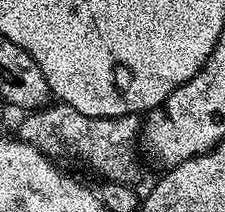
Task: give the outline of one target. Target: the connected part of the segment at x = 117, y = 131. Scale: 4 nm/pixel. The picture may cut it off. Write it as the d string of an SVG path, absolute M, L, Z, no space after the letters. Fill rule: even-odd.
M53 105L45 106L43 109L37 109L31 113L25 114L23 116L24 120L20 123L20 131L18 131L19 138L23 139L25 143L34 145L39 151L43 151L45 155L49 157L57 157L56 155L69 155L72 159L81 159L86 166L92 171L97 171L100 174L99 178L101 180L110 183L126 183L129 185L135 184L135 179L140 175L140 163L136 160L136 143L138 147L138 140L142 135L142 119L139 114L134 115L119 115L116 119L107 119L106 117L86 117L86 113L78 113L78 109L69 107L67 105Z

